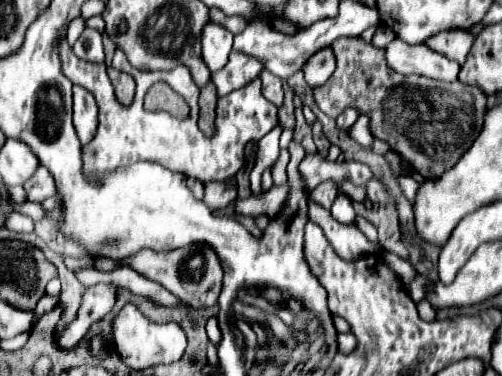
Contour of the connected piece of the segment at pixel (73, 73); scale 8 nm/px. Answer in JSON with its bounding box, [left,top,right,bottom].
[59,38,277,182]

